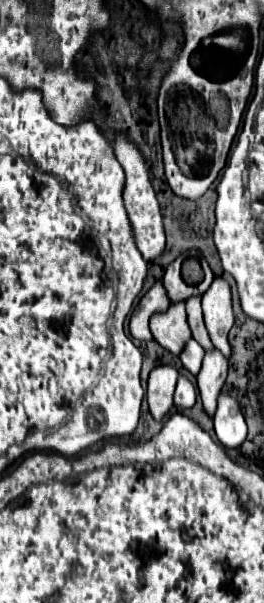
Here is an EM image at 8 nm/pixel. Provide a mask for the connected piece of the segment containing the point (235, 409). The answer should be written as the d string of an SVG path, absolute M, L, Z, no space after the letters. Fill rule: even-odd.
M229 394L219 396L219 406L213 416L215 436L225 450L239 448L247 438L247 424L237 400Z

